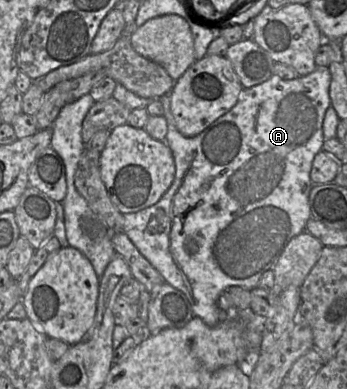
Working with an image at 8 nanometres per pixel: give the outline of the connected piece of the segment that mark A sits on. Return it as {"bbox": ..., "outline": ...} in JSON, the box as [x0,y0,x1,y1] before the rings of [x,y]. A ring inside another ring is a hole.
{"bbox":[122,67,331,327],"outline":[[[317,67],[312,73],[296,79],[282,79],[279,76],[272,75],[270,79],[259,85],[243,89],[233,108],[215,120],[200,134],[190,138],[184,137],[175,127],[170,109],[171,92],[158,98],[163,106],[163,116],[168,126],[165,143],[171,149],[174,157],[175,178],[170,188],[156,204],[135,213],[123,214],[122,231],[162,275],[164,281],[186,295],[192,306],[194,316],[201,318],[210,327],[214,327],[226,319],[233,318],[231,314],[221,311],[217,306],[217,300],[225,289],[238,286],[251,291],[257,288],[261,276],[266,271],[273,270],[290,240],[305,231],[306,223],[311,218],[309,194],[314,186],[310,178],[312,162],[315,155],[323,148],[325,141],[323,121],[327,109],[331,106],[329,96],[330,82],[331,75],[328,67]]]}

